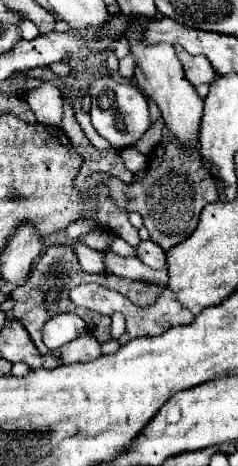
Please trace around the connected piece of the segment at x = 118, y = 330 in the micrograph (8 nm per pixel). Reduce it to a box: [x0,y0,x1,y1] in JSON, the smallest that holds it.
[111,313,125,339]

